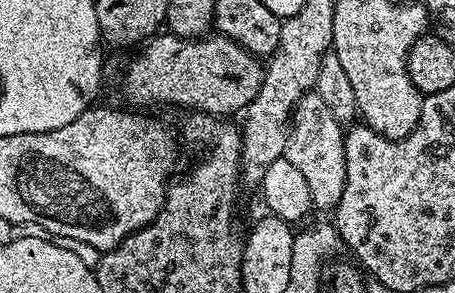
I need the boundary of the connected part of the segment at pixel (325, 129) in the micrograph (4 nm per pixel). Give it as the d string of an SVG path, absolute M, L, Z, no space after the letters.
M316 93L305 95L294 105L284 158L292 161L295 169L304 176L308 193L312 193L314 207L326 213L333 212L334 206L340 201L340 193L344 193L344 127L336 121L336 117L332 117L328 105L324 105Z

